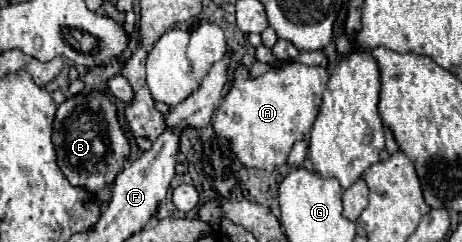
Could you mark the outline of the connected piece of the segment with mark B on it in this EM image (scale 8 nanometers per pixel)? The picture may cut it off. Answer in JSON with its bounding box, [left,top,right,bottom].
[53,91,131,195]

